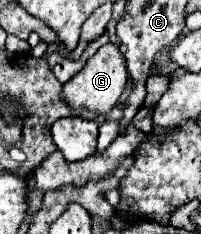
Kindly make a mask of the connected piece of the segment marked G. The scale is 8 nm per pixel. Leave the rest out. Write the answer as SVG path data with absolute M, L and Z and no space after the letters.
M105 44L97 50L97 54L93 58L89 58L85 62L85 66L67 84L63 84L63 98L67 98L67 104L75 112L81 112L83 108L87 108L93 114L103 116L119 102L119 96L123 94L127 78L129 78L127 60L125 60L125 54L121 50L121 46Z

